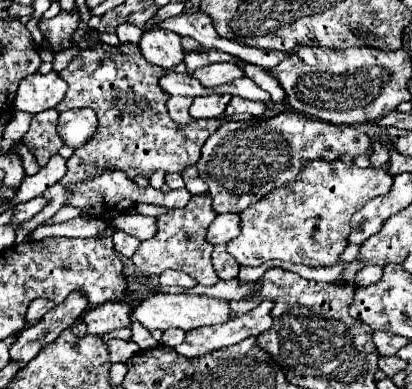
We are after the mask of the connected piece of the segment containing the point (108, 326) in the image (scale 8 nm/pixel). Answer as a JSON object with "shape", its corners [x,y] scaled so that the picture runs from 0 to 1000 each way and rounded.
{"shape":[[[257,776],[248,787],[228,787],[204,807],[204,828],[214,838],[214,859],[252,864],[286,843],[316,838],[316,781],[301,776]]]}

